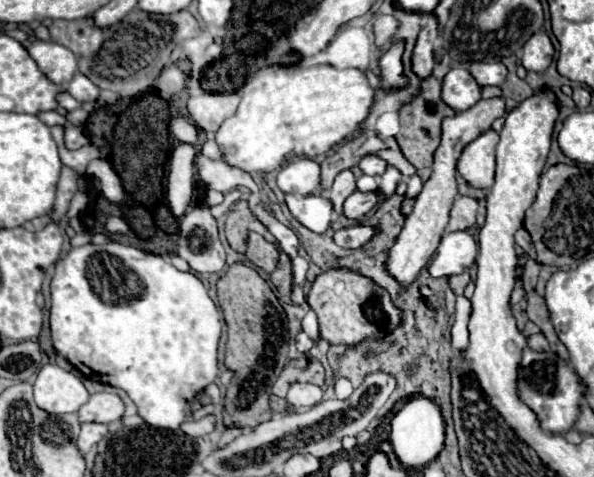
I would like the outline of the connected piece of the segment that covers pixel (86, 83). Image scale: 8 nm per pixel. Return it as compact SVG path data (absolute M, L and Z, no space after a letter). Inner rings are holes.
M75 73L75 77L65 85L65 89L77 101L95 101L99 95L99 89L81 73Z

